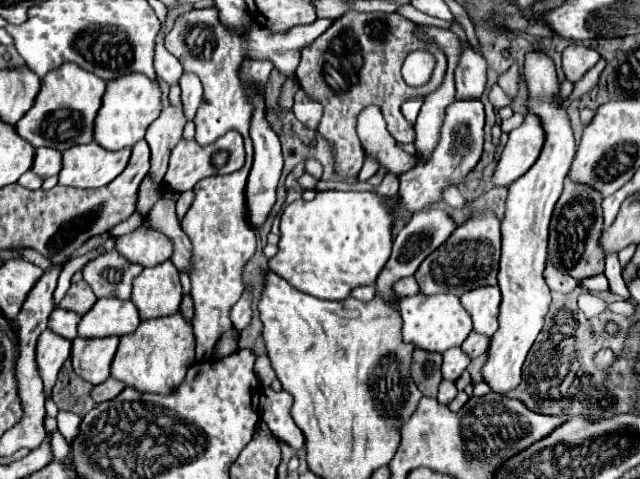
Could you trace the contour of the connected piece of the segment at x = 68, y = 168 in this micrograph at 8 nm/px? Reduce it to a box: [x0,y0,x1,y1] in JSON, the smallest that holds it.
[59,142,131,188]

